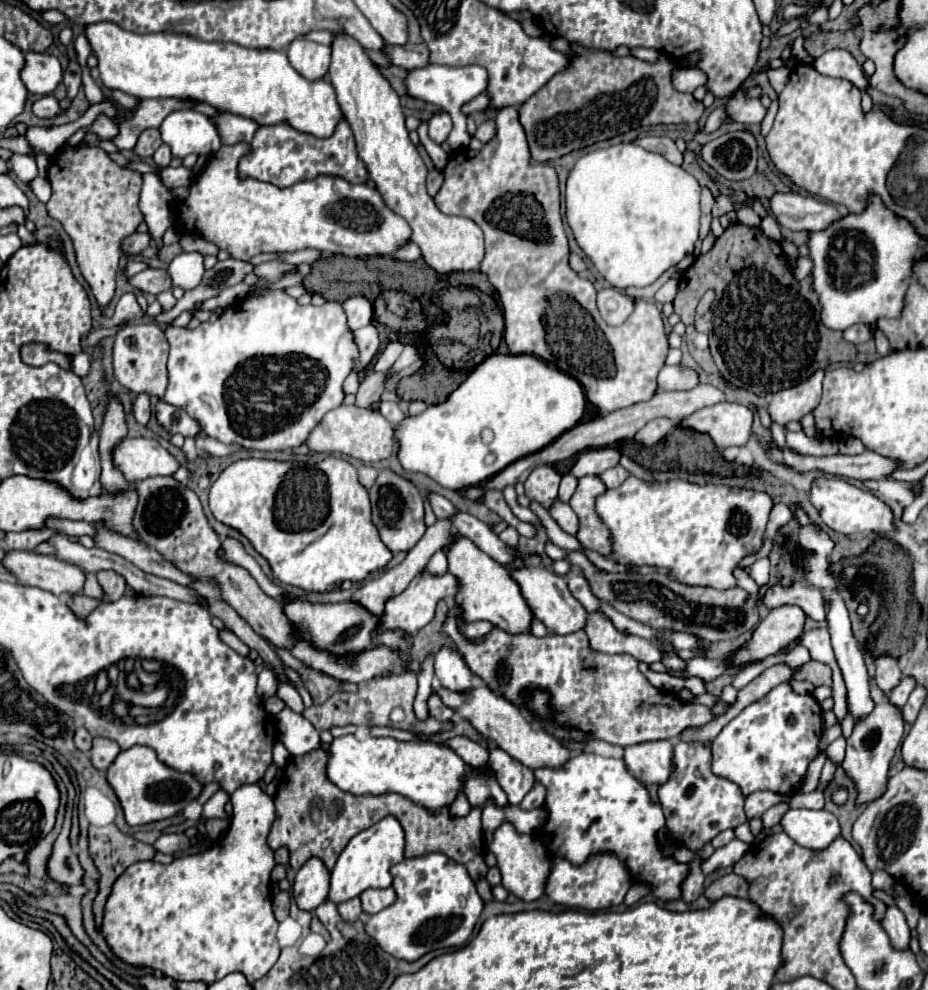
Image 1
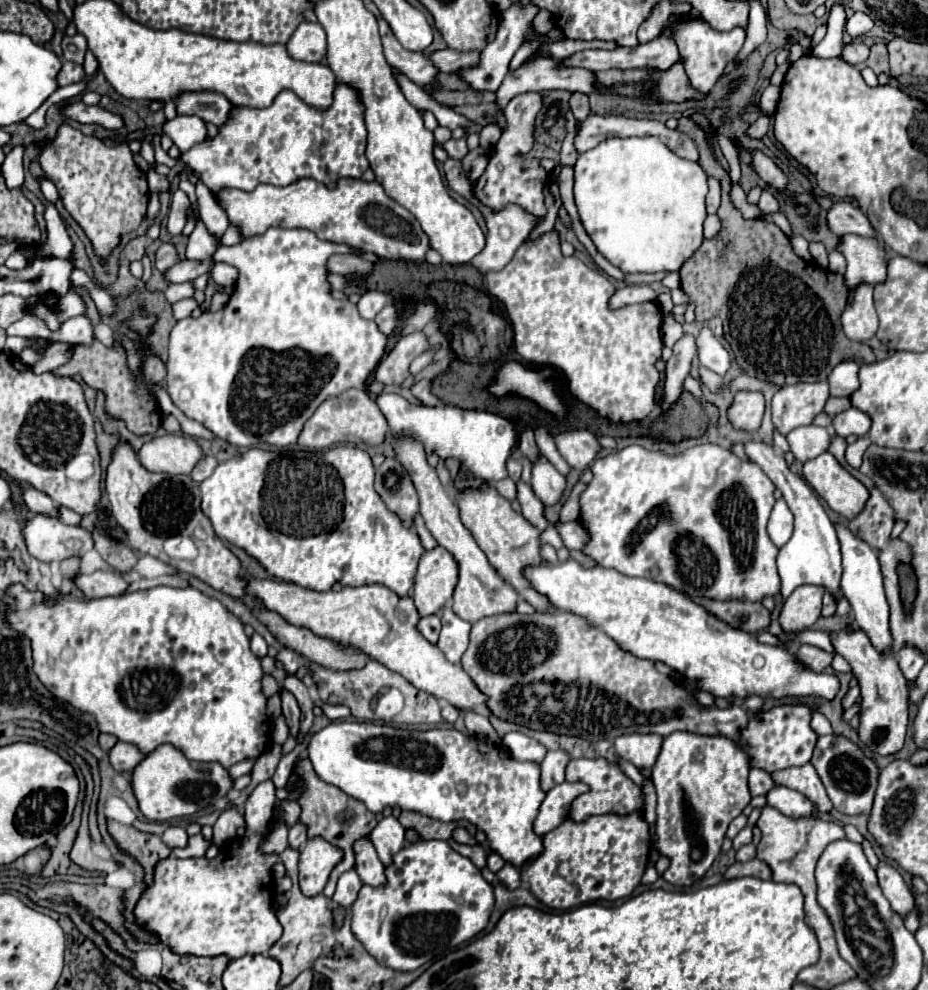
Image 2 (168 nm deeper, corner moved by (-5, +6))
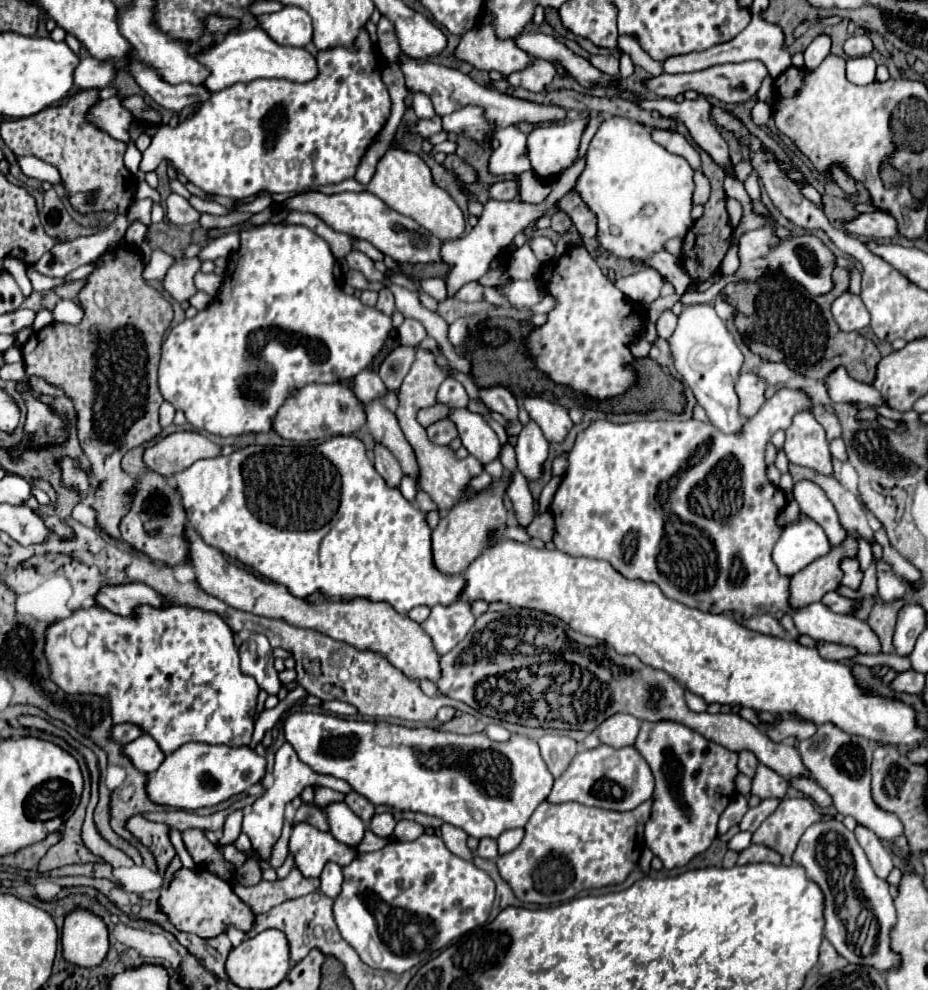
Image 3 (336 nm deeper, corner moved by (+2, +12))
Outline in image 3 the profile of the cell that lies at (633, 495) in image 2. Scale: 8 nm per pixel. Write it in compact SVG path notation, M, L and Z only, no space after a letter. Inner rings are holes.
M781 388L755 416L745 420L739 434L723 434L715 426L693 418L683 422L637 420L627 424L593 420L577 434L567 458L567 472L549 506L555 518L555 548L569 556L607 560L625 578L653 582L667 598L703 612L739 612L743 618L783 612L793 618L801 634L823 642L853 646L861 654L877 654L879 640L867 622L855 616L835 614L823 602L793 608L789 604L791 578L779 574L771 560L773 546L783 532L781 526L777 526L777 516L787 500L785 492L767 480L765 446L779 428L789 428L791 418L801 410L811 410L809 396L801 390ZM677 520L697 528L681 528Z

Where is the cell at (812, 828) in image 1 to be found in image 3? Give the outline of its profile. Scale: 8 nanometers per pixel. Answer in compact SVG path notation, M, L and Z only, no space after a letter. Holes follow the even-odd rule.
M759 764L753 778L751 794L759 798L783 798L785 792L787 792L787 780L777 772L773 772L771 768Z

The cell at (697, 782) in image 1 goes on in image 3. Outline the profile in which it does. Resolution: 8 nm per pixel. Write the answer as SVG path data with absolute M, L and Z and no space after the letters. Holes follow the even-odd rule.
M643 720L635 748L655 776L655 802L651 818L645 824L645 842L667 870L685 866L717 838L717 820L735 794L735 776L739 774L737 752L671 720Z

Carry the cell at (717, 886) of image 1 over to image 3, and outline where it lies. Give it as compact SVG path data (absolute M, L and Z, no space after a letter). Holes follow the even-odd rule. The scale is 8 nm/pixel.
M751 844L743 852L739 852L737 864L751 864L751 862L769 862L769 864L781 864L779 852L763 846L763 844Z

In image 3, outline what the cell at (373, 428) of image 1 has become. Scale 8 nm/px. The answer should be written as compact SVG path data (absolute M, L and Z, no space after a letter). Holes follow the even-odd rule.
M307 384L295 388L273 418L273 430L285 440L319 440L331 436L349 436L365 424L363 408L357 396L343 384Z

